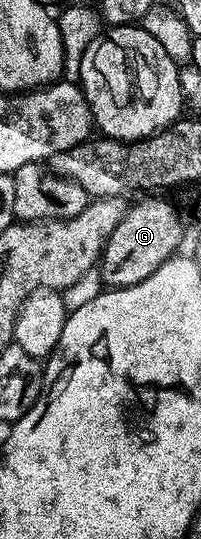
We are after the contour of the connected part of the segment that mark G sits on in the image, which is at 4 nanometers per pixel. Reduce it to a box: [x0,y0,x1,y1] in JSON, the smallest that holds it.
[97,197,183,288]

